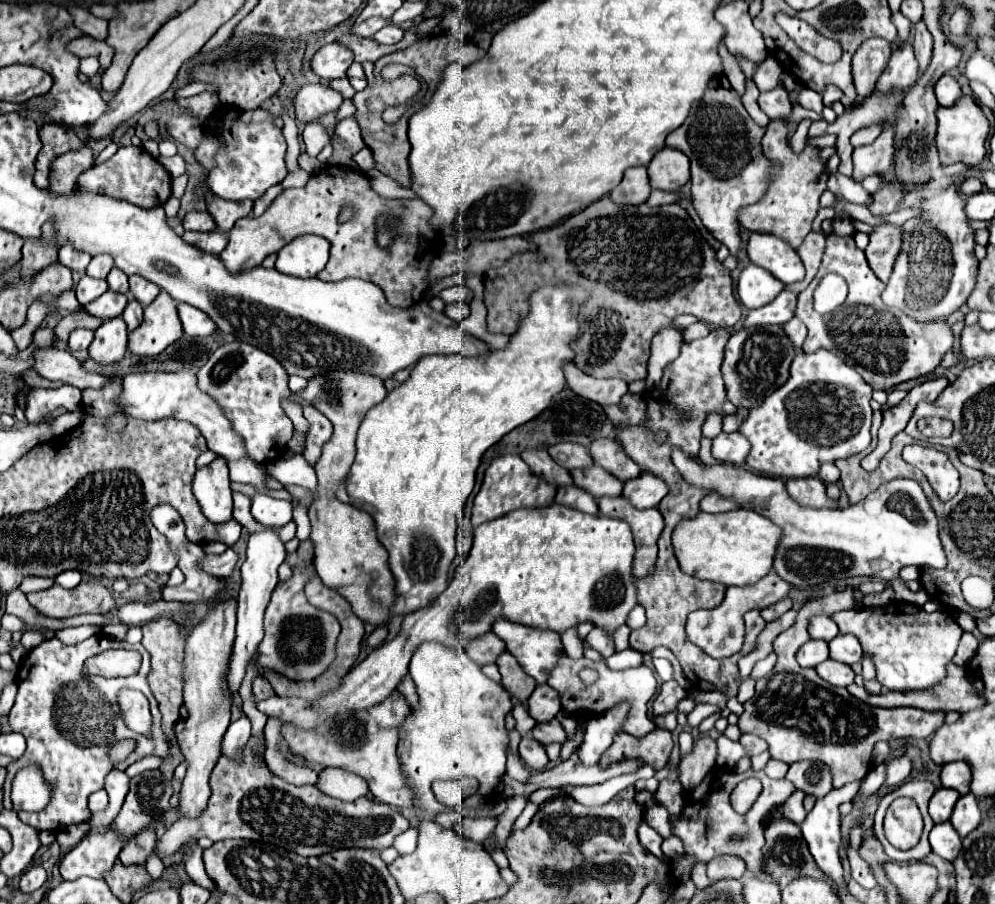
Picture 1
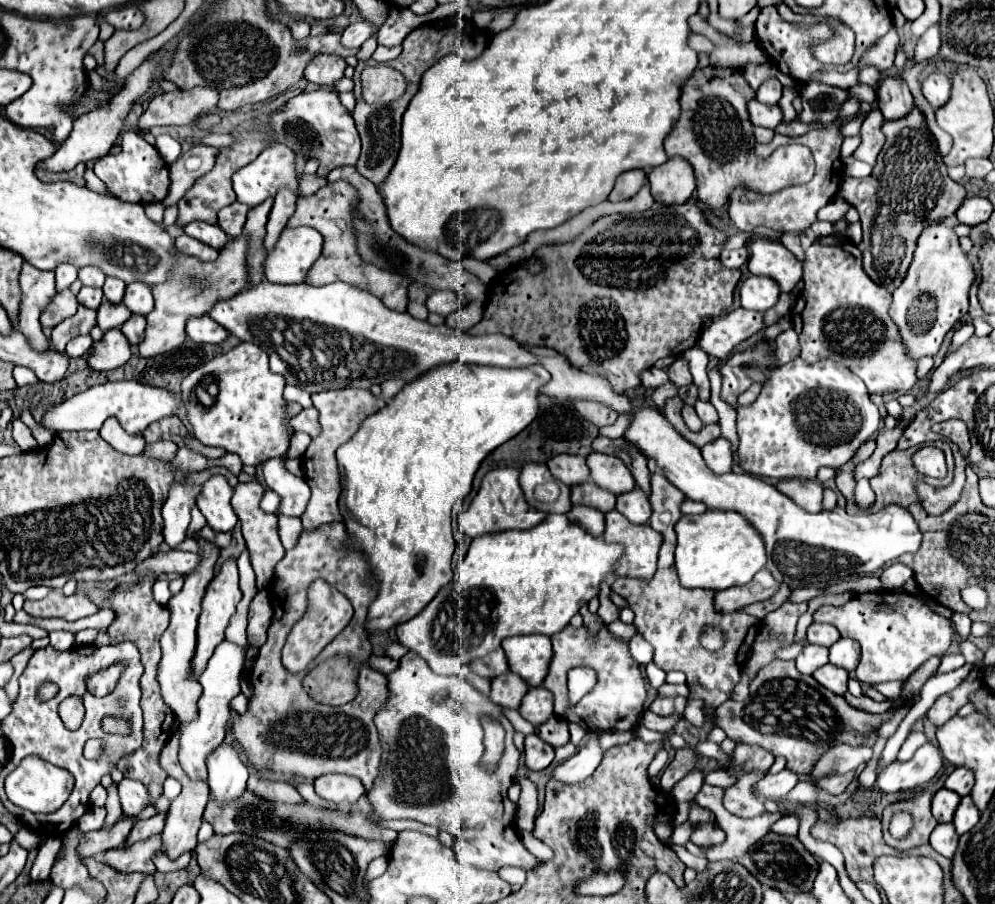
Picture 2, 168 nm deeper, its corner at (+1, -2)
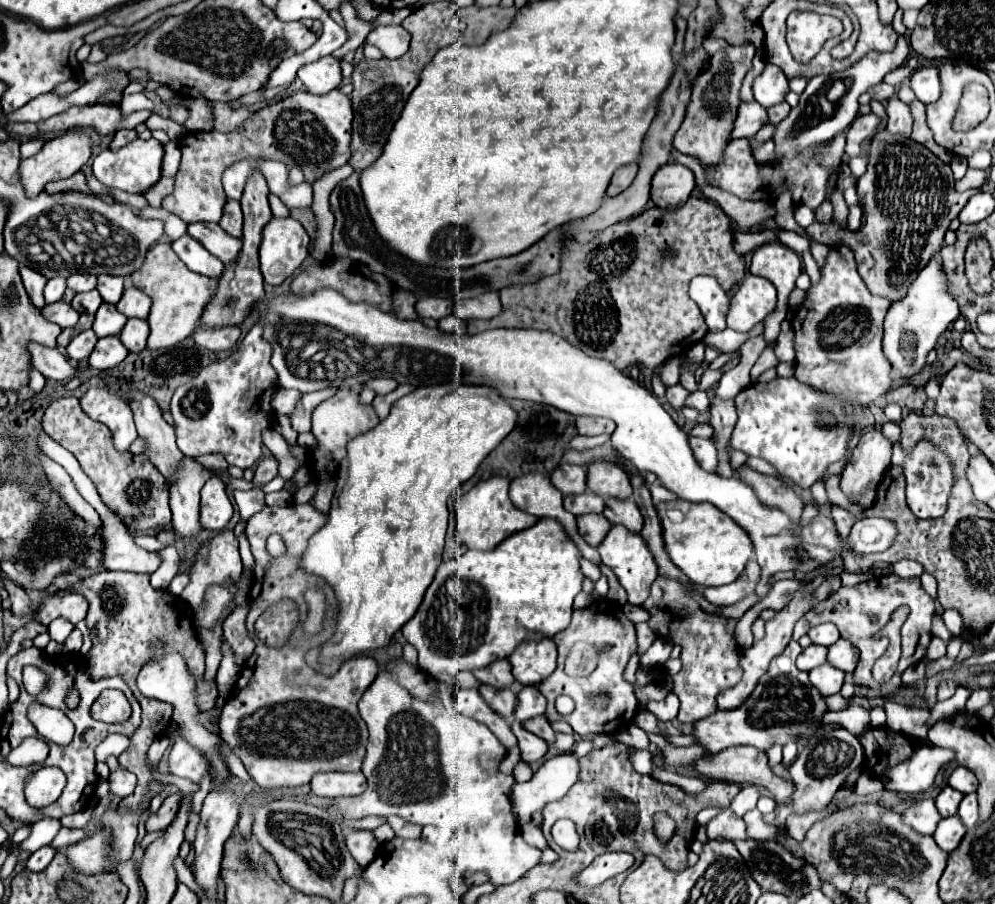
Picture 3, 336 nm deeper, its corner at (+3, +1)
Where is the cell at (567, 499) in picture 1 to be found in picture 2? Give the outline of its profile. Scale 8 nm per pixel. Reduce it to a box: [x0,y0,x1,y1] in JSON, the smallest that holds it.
[567,506,605,536]

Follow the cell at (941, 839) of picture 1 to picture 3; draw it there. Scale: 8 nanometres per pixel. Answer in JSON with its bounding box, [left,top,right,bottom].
[933,815,965,853]

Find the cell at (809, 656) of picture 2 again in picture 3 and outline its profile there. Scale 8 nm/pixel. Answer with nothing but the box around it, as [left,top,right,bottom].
[797,645,827,671]

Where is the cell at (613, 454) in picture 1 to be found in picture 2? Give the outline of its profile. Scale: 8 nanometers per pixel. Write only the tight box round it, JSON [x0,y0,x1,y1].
[587,452,635,494]

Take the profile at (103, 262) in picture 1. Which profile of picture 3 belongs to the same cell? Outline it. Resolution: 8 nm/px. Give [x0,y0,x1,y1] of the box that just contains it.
[67,273,97,293]

